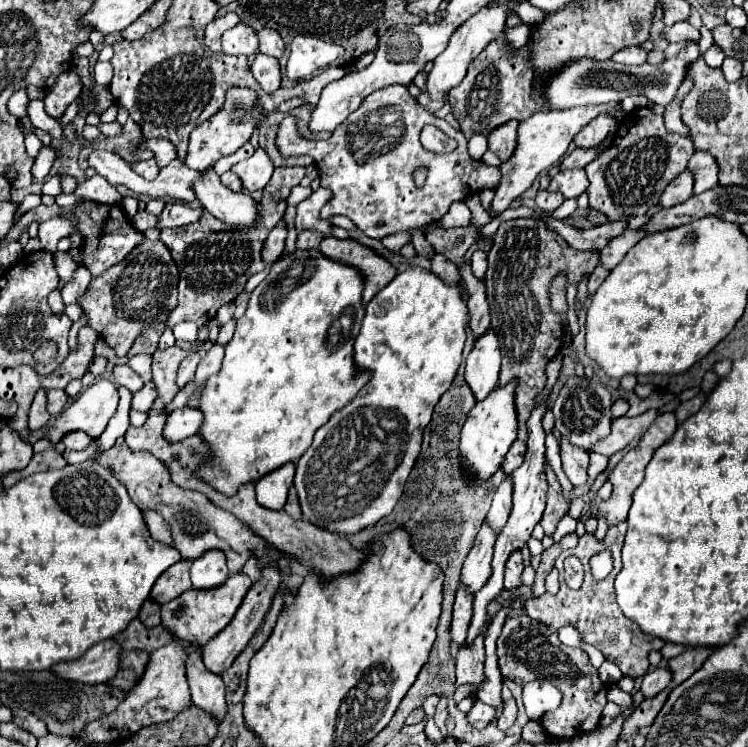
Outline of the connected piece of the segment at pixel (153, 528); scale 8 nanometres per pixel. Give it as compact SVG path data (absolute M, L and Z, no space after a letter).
M147 509L147 511L143 511L143 519L145 519L145 525L155 541L173 547L171 529L169 529L169 525L165 525L165 519L159 513L155 513L153 509Z

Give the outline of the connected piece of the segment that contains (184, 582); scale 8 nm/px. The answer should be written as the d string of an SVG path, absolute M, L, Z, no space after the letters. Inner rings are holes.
M179 561L177 565L173 565L173 569L167 569L153 585L153 593L149 595L149 599L159 601L159 605L173 601L175 597L179 597L181 591L187 591L191 587L189 581L189 567L191 561Z

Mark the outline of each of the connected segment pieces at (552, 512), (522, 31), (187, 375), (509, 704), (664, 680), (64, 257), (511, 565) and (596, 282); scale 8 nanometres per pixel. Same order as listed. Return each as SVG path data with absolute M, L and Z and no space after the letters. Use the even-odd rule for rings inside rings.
M551 467L545 469L547 481L549 481L549 493L547 493L547 509L541 519L541 527L545 529L545 535L553 535L557 529L557 523L569 513L569 503L565 501L561 493L561 485L553 473Z
M517 25L513 29L507 27L503 33L505 33L505 39L509 41L509 45L513 45L513 49L517 51L517 49L521 49L527 43L531 29L529 29L529 25Z
M193 351L193 353L189 353L189 355L181 361L179 371L177 371L177 381L175 381L179 389L183 389L185 385L189 385L189 381L193 381L193 373L195 373L195 369L197 369L199 359L201 359L201 355L199 355L197 351Z
M507 699L503 701L503 711L501 711L501 717L497 719L497 727L499 729L509 729L517 719L517 705L515 705L515 699Z
M657 667L655 671L649 671L645 677L643 677L643 683L641 683L641 691L645 697L655 697L657 693L661 693L669 683L671 683L671 671L669 667Z
M57 251L53 257L55 257L55 267L57 267L59 277L63 279L63 283L67 283L67 281L71 279L73 271L77 269L75 261L73 261L73 259L71 259L67 253L63 253L63 251Z
M515 551L505 565L505 589L515 589L521 587L521 573L523 573L523 563L521 563L521 553Z
M597 265L597 269L593 271L593 275L589 277L589 293L593 295L595 293L595 289L605 281L605 277L609 275L609 271L603 267L603 265Z

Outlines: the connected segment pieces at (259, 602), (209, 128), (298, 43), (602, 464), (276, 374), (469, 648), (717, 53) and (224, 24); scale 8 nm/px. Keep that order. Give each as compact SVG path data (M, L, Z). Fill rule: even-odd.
M261 569L261 579L251 585L251 589L245 595L241 607L237 609L233 621L201 649L203 651L203 663L209 671L221 675L225 669L229 669L229 665L233 665L233 661L239 657L241 649L245 649L245 645L249 643L253 633L257 633L257 629L261 627L261 621L263 621L263 617L267 615L267 611L271 607L271 601L277 593L279 583L281 583L281 573L277 573L277 569Z
M231 87L225 95L225 105L221 107L221 111L217 111L217 115L209 117L209 121L203 121L197 129L193 129L189 137L189 153L185 165L195 171L205 171L213 167L215 161L219 161L221 157L235 153L241 145L245 145L251 139L253 129L259 125L263 115L265 109L259 101L259 95L253 89Z
M297 35L291 43L291 53L287 61L287 77L295 81L307 79L341 57L343 57L343 49L339 45L321 41L309 35Z
M591 453L591 459L589 459L589 469L587 469L587 475L589 479L595 479L605 467L607 467L609 459L605 455L597 455L597 453Z
M319 249L297 251L275 261L267 279L253 291L245 315L237 321L235 335L225 345L225 359L219 373L209 377L201 389L197 407L203 413L203 425L199 435L209 445L209 457L195 469L201 481L231 497L239 485L255 483L281 465L295 463L309 449L315 431L359 393L369 381L369 375L357 373L353 363L353 341L365 313L361 293L361 273L323 257ZM295 263L299 263L297 275L291 273Z
M477 637L473 645L463 645L457 653L457 681L455 685L473 685L471 689L471 697L473 701L477 701L477 691L481 687L481 683L485 681L485 673L483 673L483 663L485 663L485 645L483 645L483 637Z
M713 45L713 47L703 55L703 59L705 59L707 65L711 65L711 67L721 67L725 55L723 55L723 51L721 51L717 45Z
M227 13L225 17L213 19L213 21L207 25L207 29L205 29L205 39L203 39L203 43L205 43L211 51L217 53L217 51L221 49L221 35L223 35L223 31L235 27L237 23L239 23L239 17L237 17L235 13Z

